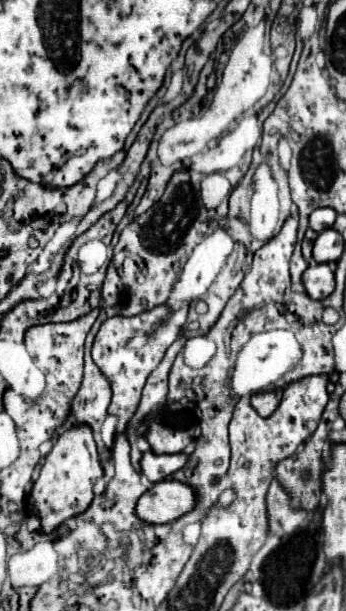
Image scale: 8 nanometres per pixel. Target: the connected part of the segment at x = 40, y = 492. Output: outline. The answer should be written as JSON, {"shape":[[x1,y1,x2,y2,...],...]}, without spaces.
{"shape":[[76,425,70,431,64,431,56,439,52,451,46,455,40,475,32,485,32,501,34,509,40,515,40,531,52,533,66,519,84,513,92,503,94,497,92,487,100,477,102,477,102,463,98,459,90,427]]}

